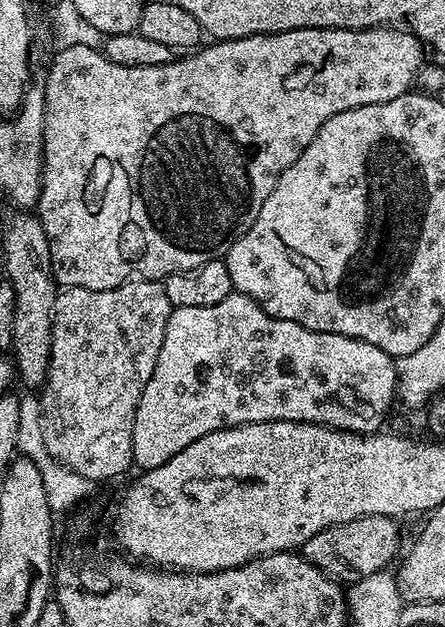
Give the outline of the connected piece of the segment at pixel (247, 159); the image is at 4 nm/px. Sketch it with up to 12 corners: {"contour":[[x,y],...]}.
{"contour":[[400,26],[59,49],[34,206],[57,285],[227,256]]}

